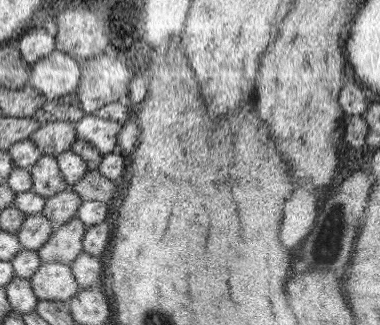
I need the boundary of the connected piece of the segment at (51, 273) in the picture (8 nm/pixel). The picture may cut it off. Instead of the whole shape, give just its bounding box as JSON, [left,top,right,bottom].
[29,262,81,302]

